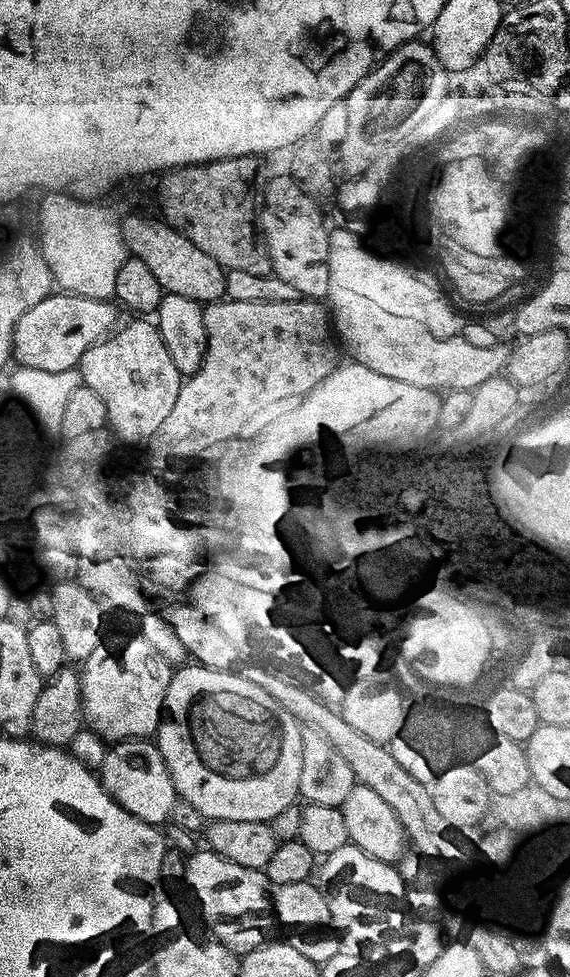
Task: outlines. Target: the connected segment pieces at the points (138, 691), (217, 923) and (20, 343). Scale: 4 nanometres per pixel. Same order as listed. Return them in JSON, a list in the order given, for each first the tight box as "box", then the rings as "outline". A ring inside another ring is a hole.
[{"box":[80,634,173,742],"outline":[[[132,634],[129,640],[120,640],[117,644],[101,642],[98,650],[82,662],[80,672],[80,711],[82,720],[91,731],[97,732],[105,742],[118,740],[138,740],[148,738],[159,728],[164,714],[166,690],[172,681],[173,665],[169,664],[146,638]]]},{"box":[184,850,278,954],"outline":[[[197,850],[187,857],[188,869],[184,875],[187,887],[192,887],[192,896],[200,907],[198,916],[231,952],[243,954],[261,948],[269,943],[272,927],[277,927],[278,921],[274,915],[274,892],[270,887],[267,876],[258,868],[238,866],[238,862],[230,862],[230,858],[222,858],[211,850]]]},{"box":[12,290,117,372],"outline":[[[67,290],[58,292],[42,298],[38,306],[30,306],[18,318],[12,335],[12,356],[19,367],[51,372],[76,368],[90,345],[117,327],[117,305],[112,300],[76,296]]]}]

